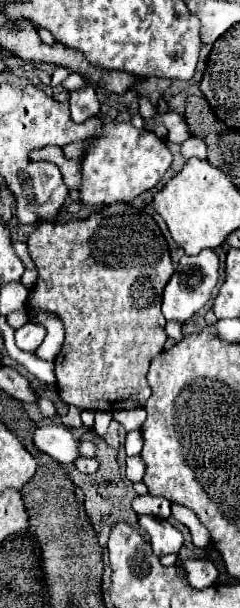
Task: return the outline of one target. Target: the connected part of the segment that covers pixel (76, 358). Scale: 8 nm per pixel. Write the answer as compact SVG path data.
M116 203L86 219L42 223L30 235L28 247L38 267L38 281L28 305L56 313L66 327L62 351L54 361L60 397L70 405L90 411L114 413L144 407L150 397L150 385L146 381L148 365L166 343L166 319L160 311L162 289L174 271L168 243L156 221L128 203Z

